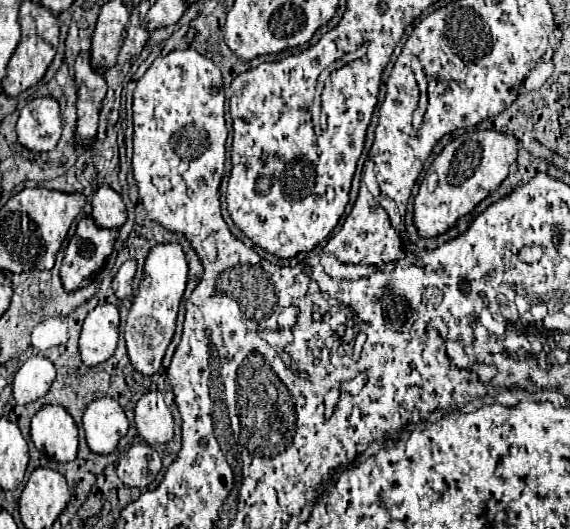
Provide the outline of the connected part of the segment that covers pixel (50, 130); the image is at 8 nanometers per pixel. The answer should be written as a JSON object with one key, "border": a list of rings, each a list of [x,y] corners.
{"border":[[[40,97],[28,101],[16,123],[18,141],[30,151],[50,151],[62,135],[60,105],[54,97]]]}

